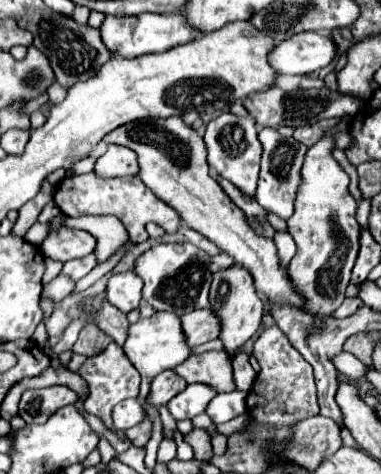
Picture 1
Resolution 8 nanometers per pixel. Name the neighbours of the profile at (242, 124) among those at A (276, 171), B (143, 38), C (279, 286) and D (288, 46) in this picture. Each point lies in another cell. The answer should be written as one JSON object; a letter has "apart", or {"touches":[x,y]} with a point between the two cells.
{"A":{"touches":[257,184]},"B":"apart","C":{"touches":[207,155]},"D":"apart"}

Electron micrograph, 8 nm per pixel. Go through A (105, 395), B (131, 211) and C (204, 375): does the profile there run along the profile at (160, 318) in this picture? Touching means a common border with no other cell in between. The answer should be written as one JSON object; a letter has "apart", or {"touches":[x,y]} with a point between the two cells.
{"A":{"touches":[134,367]},"B":"apart","C":{"touches":[181,361]}}

